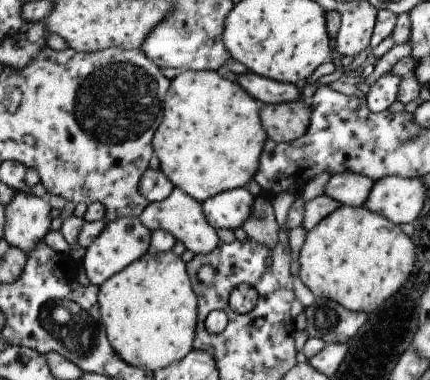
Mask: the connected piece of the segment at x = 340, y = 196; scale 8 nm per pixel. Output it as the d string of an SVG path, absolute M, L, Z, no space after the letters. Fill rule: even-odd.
M354 172L331 175L324 185L323 193L345 206L360 207L372 187L373 181Z

